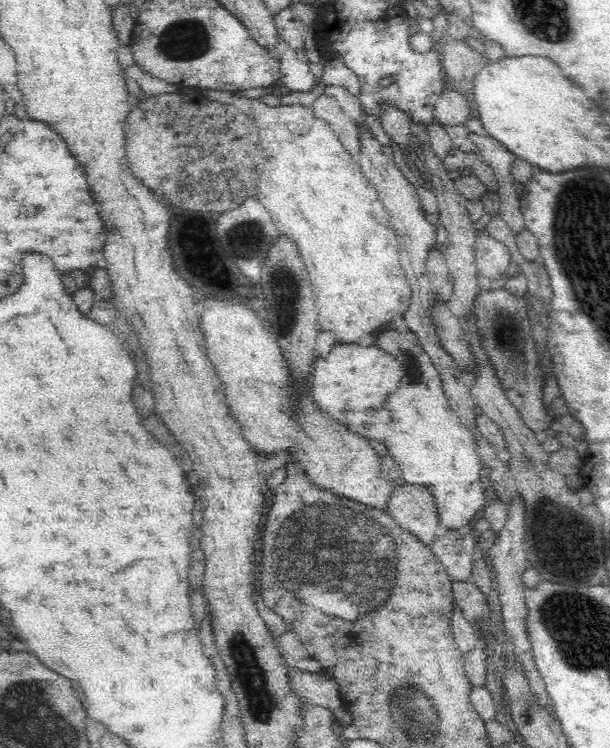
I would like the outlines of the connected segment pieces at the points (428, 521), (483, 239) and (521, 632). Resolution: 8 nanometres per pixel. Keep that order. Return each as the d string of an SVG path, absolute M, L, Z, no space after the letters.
M395 485L386 512L426 546L432 546L441 530L432 494L424 485Z
M484 228L481 232L478 232L477 234L474 254L478 276L485 276L491 281L502 277L511 262L510 253L508 253L506 245L490 237L488 232L486 231L486 228Z
M513 493L512 501L509 505L509 512L502 530L497 534L498 539L489 550L489 560L492 569L496 572L496 582L499 589L499 608L502 610L503 623L505 626L506 635L514 645L514 653L516 661L522 663L524 675L528 679L528 685L532 689L532 693L536 695L536 701L547 708L551 712L552 719L558 721L554 712L553 702L547 693L543 678L538 672L536 663L528 641L528 633L526 630L526 600L524 598L525 585L523 584L523 574L528 566L528 557L525 553L525 514L523 509L522 499L519 494Z

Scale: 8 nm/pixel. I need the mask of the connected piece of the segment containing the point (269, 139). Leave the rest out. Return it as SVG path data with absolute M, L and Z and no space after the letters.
M244 97L239 99L235 98L234 104L237 105L243 117L253 120L258 128L258 133L260 133L260 142L262 143L262 148L264 148L265 166L262 174L259 175L260 180L258 181L258 186L260 188L256 188L256 190L260 190L258 200L260 200L268 211L268 214L274 219L280 235L284 235L290 241L298 242L296 245L299 256L303 260L303 263L306 264L306 270L309 272L313 297L318 311L318 322L316 324L318 333L320 331L330 330L330 332L334 332L334 344L338 342L352 344L360 336L364 336L364 334L376 334L379 332L378 328L380 326L386 326L386 324L389 326L392 324L392 318L395 313L404 315L405 310L410 304L411 288L408 286L404 269L400 262L399 242L396 230L390 220L390 215L386 212L382 201L379 199L375 186L366 178L358 161L344 149L344 145L342 145L338 135L330 127L330 124L317 118L312 107L307 108L306 106L300 106L300 104L271 108L259 102L259 100L246 99Z

